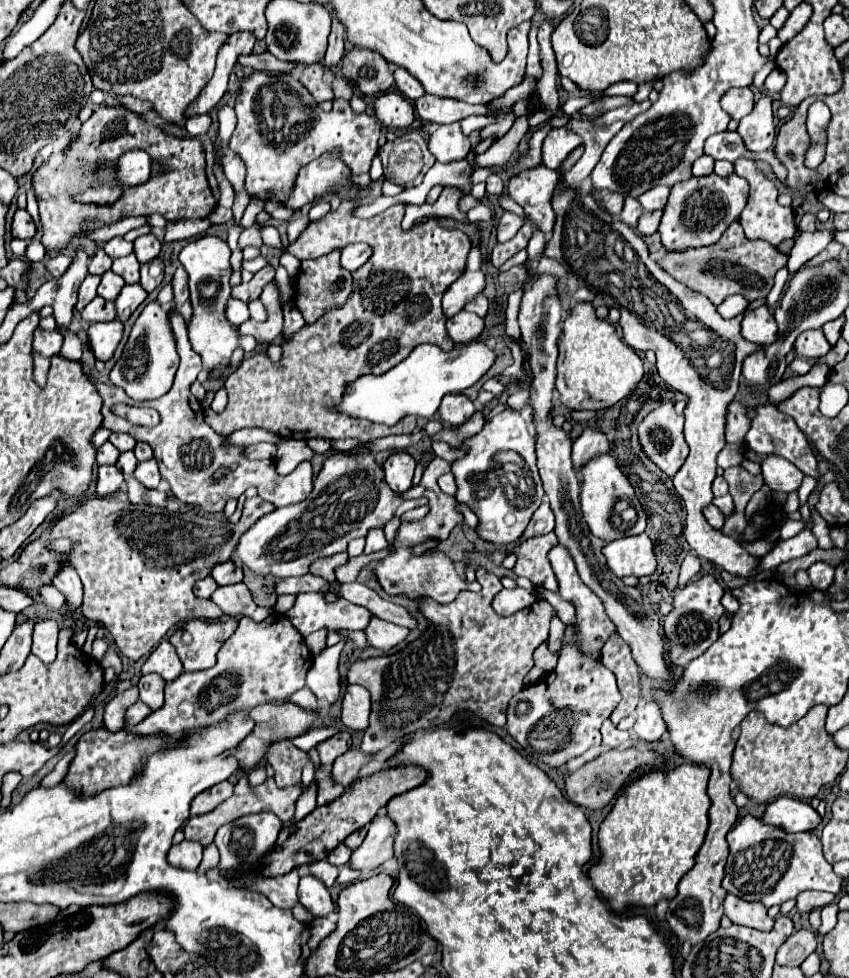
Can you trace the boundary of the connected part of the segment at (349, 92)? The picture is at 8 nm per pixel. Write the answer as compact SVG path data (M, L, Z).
M343 77L333 79L333 91L335 91L335 99L347 99L349 101L353 97L353 87Z

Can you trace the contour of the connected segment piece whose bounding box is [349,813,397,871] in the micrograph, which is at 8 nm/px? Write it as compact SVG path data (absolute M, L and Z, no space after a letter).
M383 813L375 821L371 821L367 837L361 847L357 847L351 855L351 867L359 871L377 869L381 863L393 857L393 839L397 835L395 823Z

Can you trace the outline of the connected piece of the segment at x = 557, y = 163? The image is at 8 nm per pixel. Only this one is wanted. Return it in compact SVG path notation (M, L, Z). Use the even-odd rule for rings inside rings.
M551 129L543 141L543 165L547 169L561 171L563 161L573 149L583 145L583 139L569 129Z

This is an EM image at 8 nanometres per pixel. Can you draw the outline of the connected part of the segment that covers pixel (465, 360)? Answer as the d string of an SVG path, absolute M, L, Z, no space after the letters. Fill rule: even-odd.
M479 339L455 345L451 351L443 351L437 345L419 345L385 375L363 375L363 379L351 383L339 403L339 411L383 425L395 425L405 415L431 419L445 395L463 393L467 387L475 385L491 369L495 357L495 351Z

